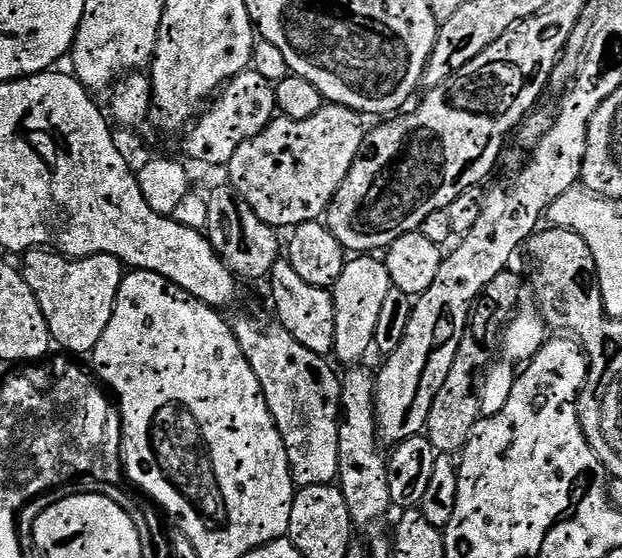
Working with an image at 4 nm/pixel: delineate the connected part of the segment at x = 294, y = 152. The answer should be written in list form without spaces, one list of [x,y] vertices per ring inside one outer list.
[[[324,103],[313,118],[294,120],[280,115],[269,126],[265,126],[261,134],[237,146],[237,154],[233,154],[233,158],[225,166],[225,172],[231,175],[229,184],[253,208],[257,218],[261,218],[261,221],[273,229],[293,230],[298,224],[308,224],[311,220],[326,217],[327,208],[333,202],[341,182],[345,182],[345,176],[349,174],[363,149],[365,127],[363,128],[363,120],[359,115],[354,108],[328,103]]]

